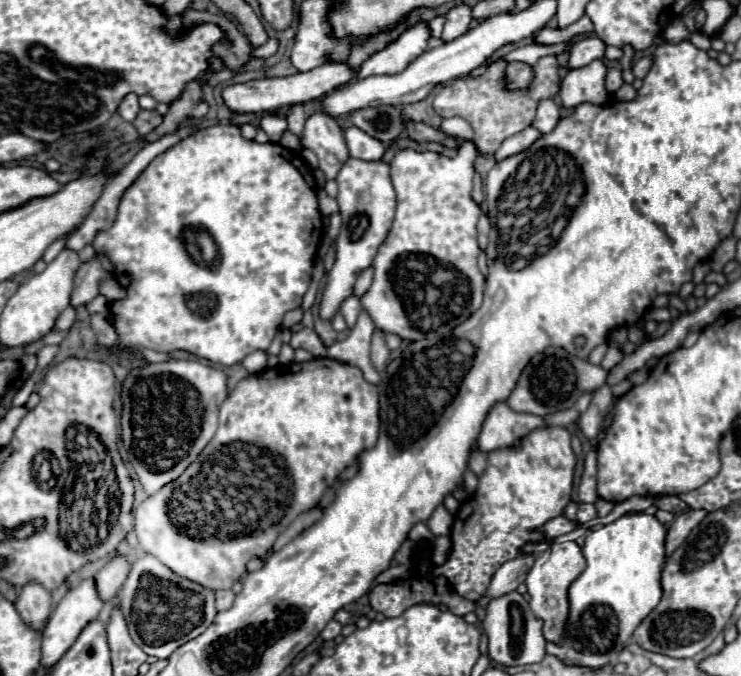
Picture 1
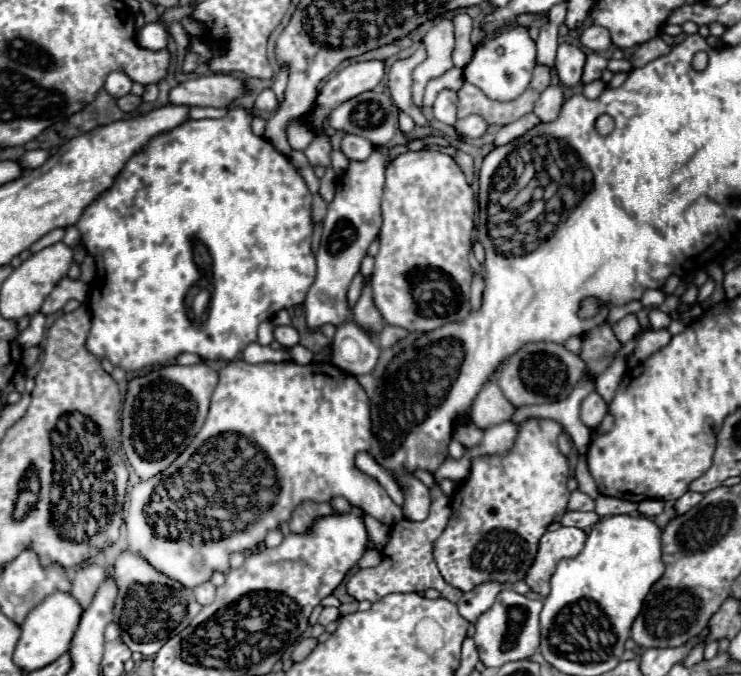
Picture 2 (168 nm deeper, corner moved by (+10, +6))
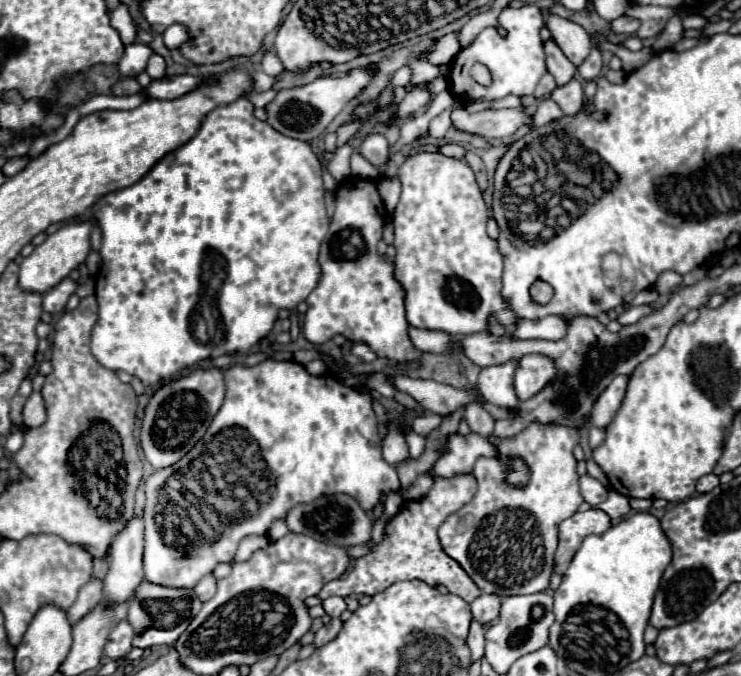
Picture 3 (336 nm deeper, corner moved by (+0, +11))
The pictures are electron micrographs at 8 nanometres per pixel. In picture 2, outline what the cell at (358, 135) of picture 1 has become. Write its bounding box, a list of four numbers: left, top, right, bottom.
[342,133,374,161]

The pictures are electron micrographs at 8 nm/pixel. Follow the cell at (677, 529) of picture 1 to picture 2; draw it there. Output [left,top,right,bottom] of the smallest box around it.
[674,491,702,517]

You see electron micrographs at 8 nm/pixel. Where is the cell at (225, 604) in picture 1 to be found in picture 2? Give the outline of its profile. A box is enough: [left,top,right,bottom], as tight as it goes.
[194,581,216,605]

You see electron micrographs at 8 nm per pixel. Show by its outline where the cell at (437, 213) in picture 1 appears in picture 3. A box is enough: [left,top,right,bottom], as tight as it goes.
[392,152,518,334]

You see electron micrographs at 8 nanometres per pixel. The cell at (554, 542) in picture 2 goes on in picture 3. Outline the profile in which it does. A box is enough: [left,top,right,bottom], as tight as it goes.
[554,508,612,574]

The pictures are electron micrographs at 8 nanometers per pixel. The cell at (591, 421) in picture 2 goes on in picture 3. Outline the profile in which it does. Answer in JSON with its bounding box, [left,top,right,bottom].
[590,376,628,428]

